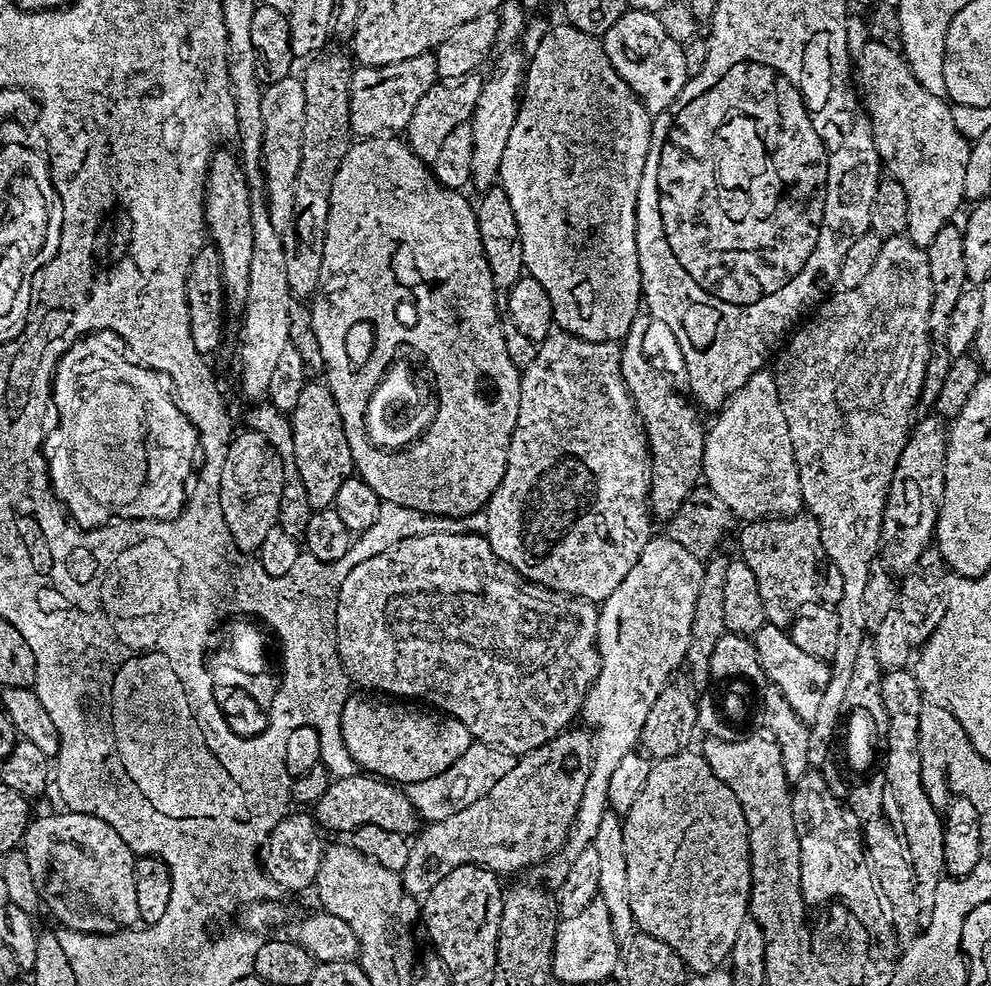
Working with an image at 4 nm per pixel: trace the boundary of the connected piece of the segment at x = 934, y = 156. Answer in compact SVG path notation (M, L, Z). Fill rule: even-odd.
M869 40L862 56L855 63L854 72L854 84L868 121L872 123L872 137L881 165L886 169L887 175L897 180L908 195L910 218L906 235L919 248L926 250L934 242L934 238L938 238L938 232L953 219L952 215L959 210L960 204L965 203L964 183L970 141L960 133L958 126L954 126L949 101L930 94L930 90L926 90L926 86L922 86L922 82L914 78L907 60L900 52L882 46L882 42Z

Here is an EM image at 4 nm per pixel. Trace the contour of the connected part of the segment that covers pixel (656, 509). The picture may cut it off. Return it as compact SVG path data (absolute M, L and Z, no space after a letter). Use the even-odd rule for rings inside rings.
M638 314L624 335L620 349L620 369L626 390L644 425L644 439L651 458L648 507L657 521L666 522L678 514L682 502L701 483L704 474L704 437L706 424L700 421L701 409L691 399L683 400L672 384L648 361L644 339L648 336L647 315Z

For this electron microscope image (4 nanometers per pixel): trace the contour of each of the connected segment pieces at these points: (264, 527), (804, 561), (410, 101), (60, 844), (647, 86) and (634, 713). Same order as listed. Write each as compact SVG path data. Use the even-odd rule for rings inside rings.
M251 430L237 435L222 466L222 518L230 530L230 538L238 552L259 553L266 534L277 527L280 518L280 503L286 487L284 464L275 452L273 441Z
M797 514L750 520L743 527L738 556L746 562L746 566L750 566L758 582L765 621L777 630L791 629L800 613L818 596L818 585L822 579L820 560L824 551L818 522L811 514Z
M431 51L418 54L414 58L406 58L402 62L394 62L390 66L357 67L353 71L350 82L350 126L353 137L384 138L389 134L403 133L408 127L414 110L418 110L418 101L422 99L422 94L426 94L426 90L430 90L430 86L437 83L436 58Z
M69 811L47 815L40 816L37 820L35 817L29 823L22 841L27 865L30 866L31 877L34 878L43 907L49 908L60 926L70 931L106 936L131 929L140 918L138 897L134 891L137 857L132 849L126 846L126 842L122 842L119 833L109 824L102 822L102 818Z
M626 11L622 14L622 18L618 18L618 22L614 22L614 26L610 26L610 30L606 30L602 43L604 53L610 58L614 70L628 83L632 93L644 103L644 108L649 114L666 111L680 97L684 83L690 78L686 70L684 50L682 45L674 42L674 38L670 38L670 34L666 34L666 30L662 30L659 16L645 12Z
M667 534L653 535L646 542L638 562L630 566L630 574L618 582L618 590L614 590L614 594L607 596L599 605L596 613L596 654L600 661L600 672L588 689L588 697L584 699L582 709L582 720L596 730L594 759L598 762L616 765L639 745L644 716L650 713L654 700L663 688L673 682L672 672L679 668L681 670L685 663L695 603L686 590L680 592L680 576L688 576L690 558L694 558L694 554L678 546L678 542L671 540Z

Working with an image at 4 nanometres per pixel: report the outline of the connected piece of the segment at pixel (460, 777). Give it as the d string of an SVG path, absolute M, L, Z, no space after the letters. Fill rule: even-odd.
M474 742L466 754L462 754L462 758L458 758L458 762L454 762L454 766L447 768L439 778L407 785L408 798L421 821L435 822L450 818L450 814L458 814L458 810L466 810L466 806L478 802L478 798L482 798L482 794L486 794L490 786L494 786L498 778L503 778L516 762L517 757L510 752Z

